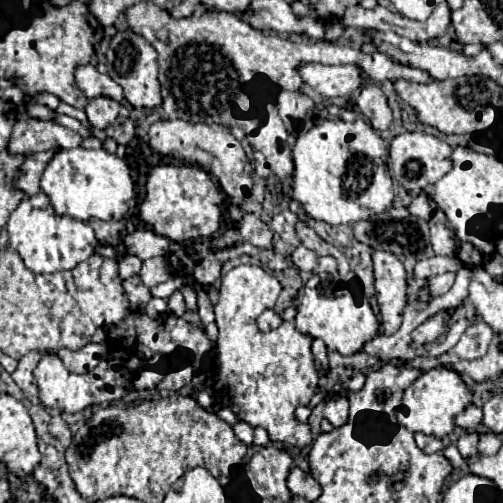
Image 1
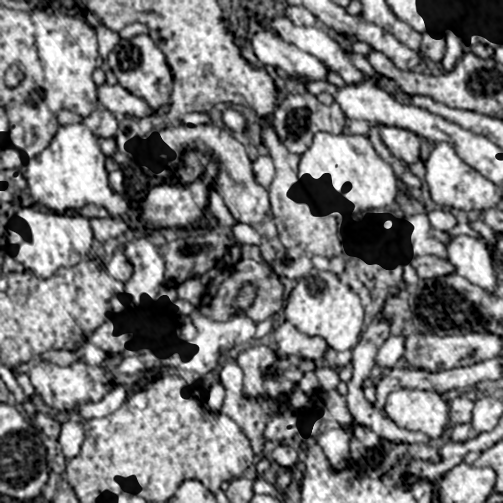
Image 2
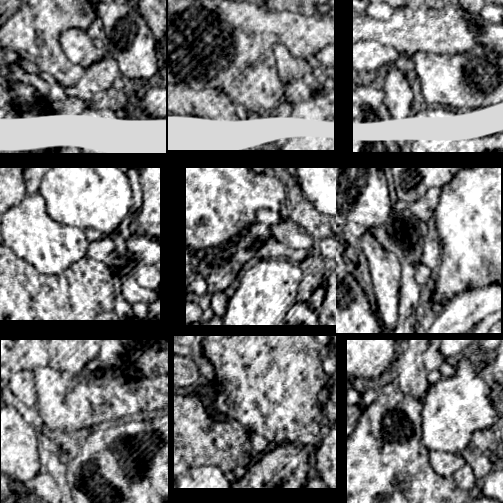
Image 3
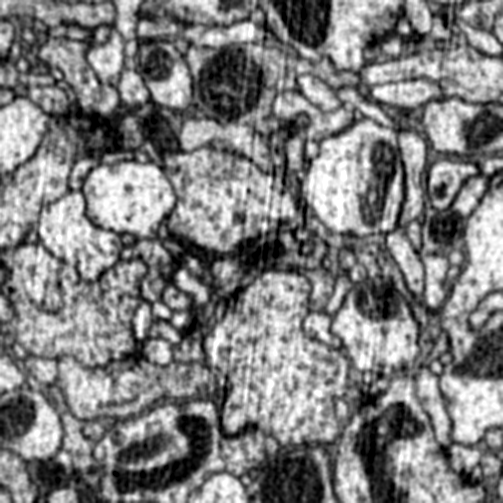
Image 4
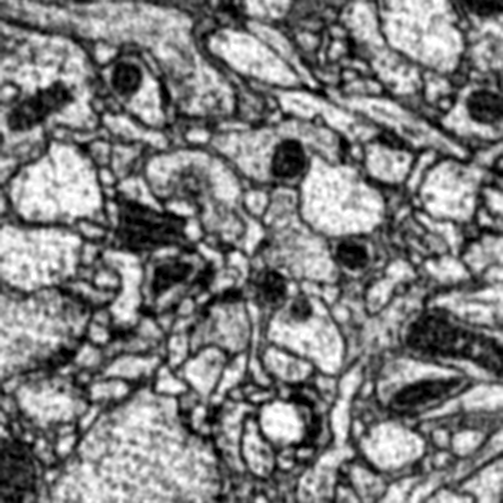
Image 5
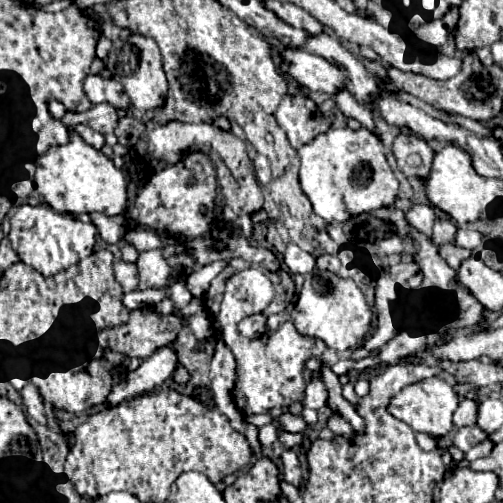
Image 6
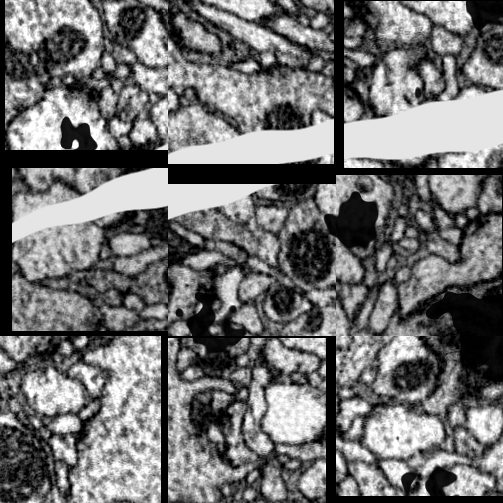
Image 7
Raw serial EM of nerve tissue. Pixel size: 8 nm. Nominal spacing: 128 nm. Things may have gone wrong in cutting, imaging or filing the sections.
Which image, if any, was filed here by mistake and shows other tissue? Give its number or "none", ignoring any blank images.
none

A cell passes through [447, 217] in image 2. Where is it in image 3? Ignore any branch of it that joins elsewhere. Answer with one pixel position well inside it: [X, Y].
[431, 256]

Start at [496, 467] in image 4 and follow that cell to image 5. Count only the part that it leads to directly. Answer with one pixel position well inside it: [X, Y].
[443, 458]

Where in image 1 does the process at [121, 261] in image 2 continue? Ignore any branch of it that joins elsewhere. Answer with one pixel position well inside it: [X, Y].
[139, 295]

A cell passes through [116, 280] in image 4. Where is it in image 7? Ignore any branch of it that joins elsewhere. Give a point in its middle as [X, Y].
[43, 320]

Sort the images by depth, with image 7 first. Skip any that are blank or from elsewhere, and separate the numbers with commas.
7, 5, 2, 6, 1, 3, 4

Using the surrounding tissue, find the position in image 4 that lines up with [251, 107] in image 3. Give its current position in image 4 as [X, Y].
[284, 145]

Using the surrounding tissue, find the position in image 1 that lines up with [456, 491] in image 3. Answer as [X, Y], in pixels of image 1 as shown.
[444, 474]

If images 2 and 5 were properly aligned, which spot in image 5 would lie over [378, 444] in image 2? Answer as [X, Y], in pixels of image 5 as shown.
[362, 471]

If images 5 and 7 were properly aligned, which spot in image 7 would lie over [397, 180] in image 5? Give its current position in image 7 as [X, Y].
[407, 180]

